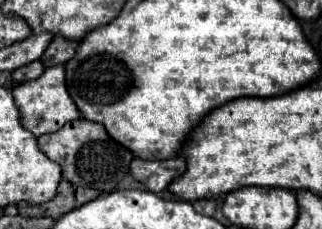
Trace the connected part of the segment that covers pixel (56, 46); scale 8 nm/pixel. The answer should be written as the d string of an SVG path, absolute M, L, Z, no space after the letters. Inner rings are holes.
M55 36L53 42L49 44L49 48L43 52L41 62L45 66L55 66L55 64L65 64L67 60L71 60L77 54L79 48L79 40L69 40L63 36Z

